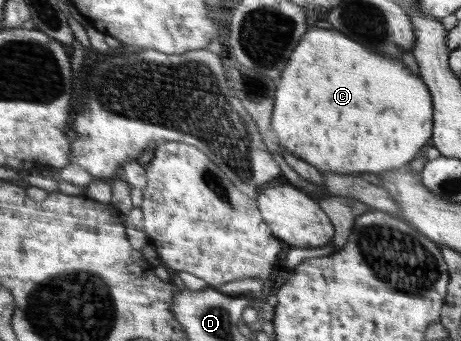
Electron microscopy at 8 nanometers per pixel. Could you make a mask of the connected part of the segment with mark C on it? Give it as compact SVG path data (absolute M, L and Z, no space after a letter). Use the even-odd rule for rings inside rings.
M320 25L310 27L304 37L300 38L300 43L297 43L297 45L298 47L294 49L286 69L282 70L280 77L276 80L278 83L273 105L271 129L278 137L280 149L286 149L292 155L296 155L298 159L304 159L306 163L312 163L322 173L332 171L332 173L342 173L342 175L346 175L346 173L364 173L364 171L378 173L378 171L386 171L386 169L392 169L392 167L402 167L416 157L418 149L422 145L426 145L430 135L434 134L434 100L430 91L428 91L428 86L423 82L423 79L418 77L418 74L410 73L410 70L402 65L400 61L394 61L390 57L382 57L378 53L372 53L366 47L362 47L360 43L346 37L344 33L334 31L334 29L326 29L326 27L320 27Z

